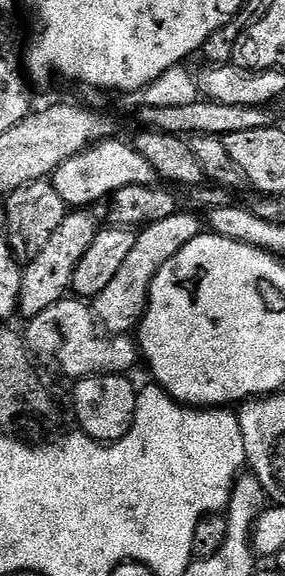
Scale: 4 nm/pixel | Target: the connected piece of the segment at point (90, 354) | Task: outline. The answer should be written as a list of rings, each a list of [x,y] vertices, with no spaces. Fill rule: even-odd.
[[[64,298],[56,302],[56,306],[48,306],[40,314],[29,317],[27,328],[24,328],[24,339],[27,348],[35,357],[47,356],[58,363],[58,368],[66,376],[71,376],[71,381],[83,380],[86,376],[121,376],[133,373],[134,363],[139,363],[140,349],[129,335],[111,336],[100,334],[100,325],[94,317],[93,307],[82,298]]]

